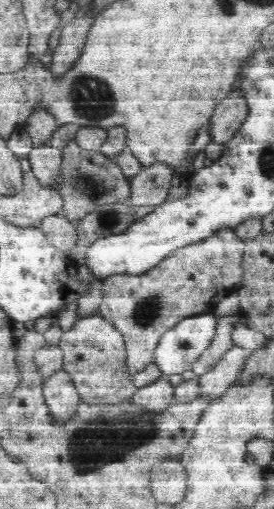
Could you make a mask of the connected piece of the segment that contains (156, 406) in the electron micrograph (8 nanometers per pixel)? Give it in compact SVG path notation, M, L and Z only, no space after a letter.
M162 375L147 387L137 389L130 399L135 404L162 412L175 401L175 391L175 385L171 383L169 376Z

